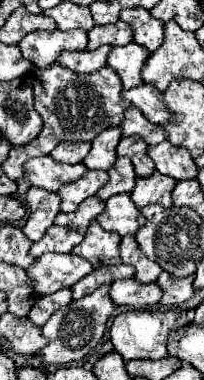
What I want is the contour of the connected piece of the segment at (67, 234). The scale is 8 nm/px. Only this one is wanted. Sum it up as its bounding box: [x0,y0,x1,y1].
[29,226,83,258]

